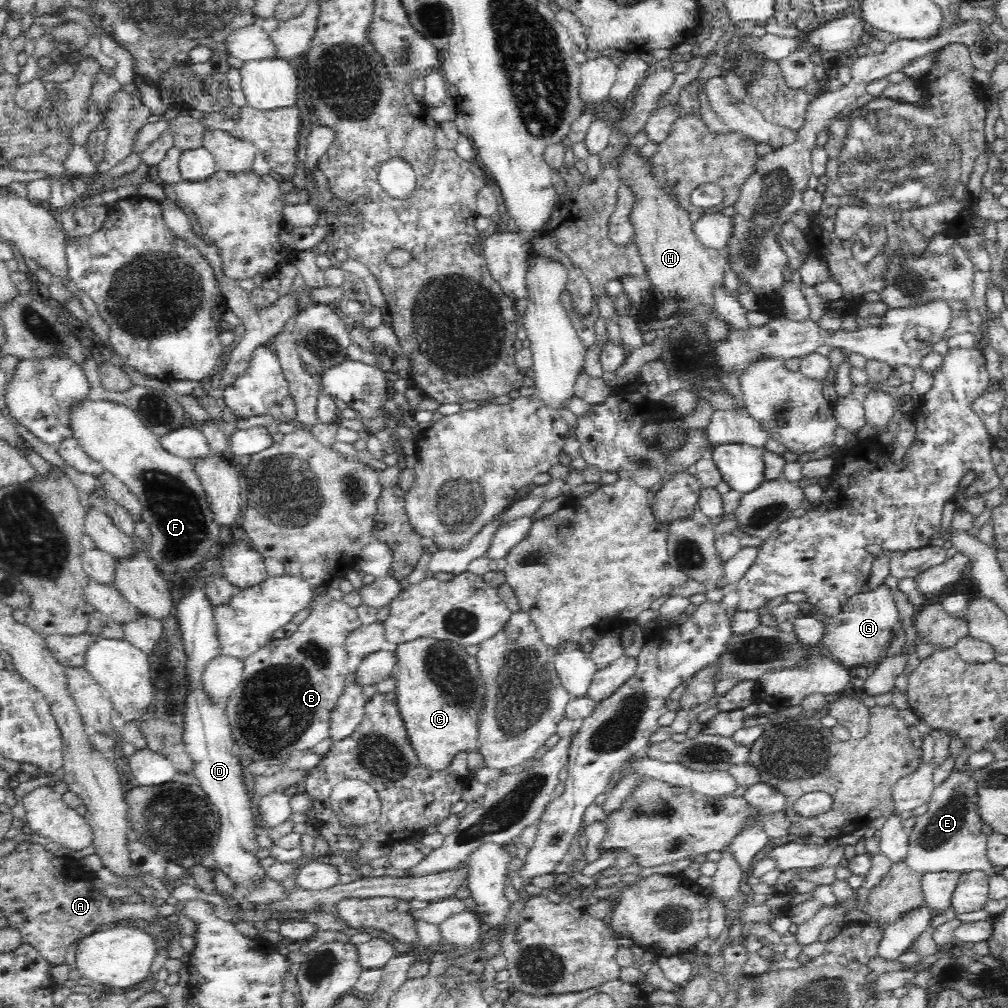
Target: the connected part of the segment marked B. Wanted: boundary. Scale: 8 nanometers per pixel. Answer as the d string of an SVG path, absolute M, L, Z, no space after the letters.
M323 587L311 588L308 616L290 637L277 639L243 661L242 683L233 691L226 715L235 741L252 761L264 761L270 767L286 762L296 751L312 750L329 738L330 718L340 696L347 688L345 678L353 665L345 645L346 637L362 624L356 607L334 600Z

